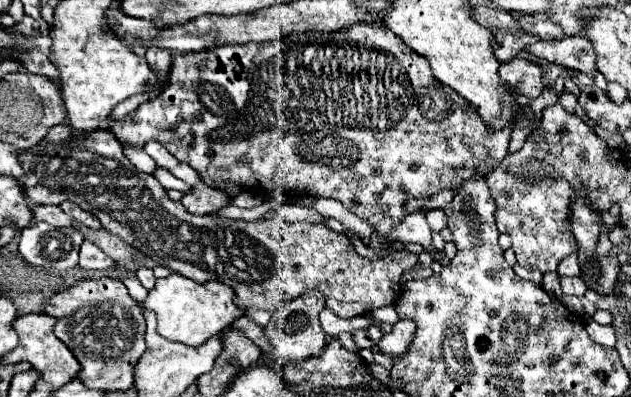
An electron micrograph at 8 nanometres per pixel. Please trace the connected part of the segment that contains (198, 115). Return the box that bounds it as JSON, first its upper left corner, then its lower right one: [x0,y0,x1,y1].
[111,23,513,235]

